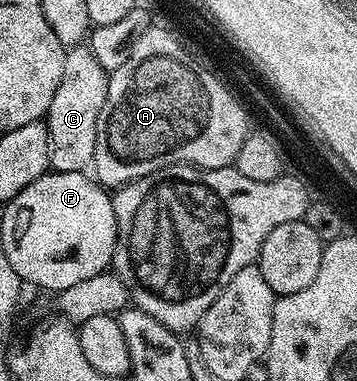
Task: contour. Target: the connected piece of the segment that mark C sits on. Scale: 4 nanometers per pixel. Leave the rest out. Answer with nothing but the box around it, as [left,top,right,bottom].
[45,46,109,172]

